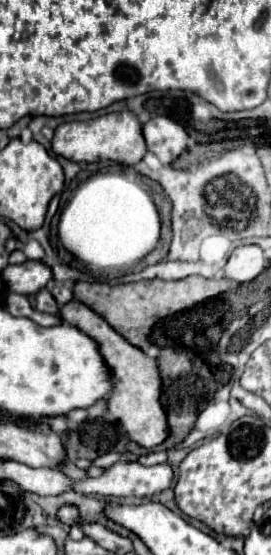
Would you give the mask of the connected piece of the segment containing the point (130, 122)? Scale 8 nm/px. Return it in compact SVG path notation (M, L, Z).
M111 112L87 122L67 122L57 126L55 136L51 140L51 148L57 156L63 156L73 162L99 162L113 160L121 164L137 164L147 148L143 142L141 124L133 112Z

